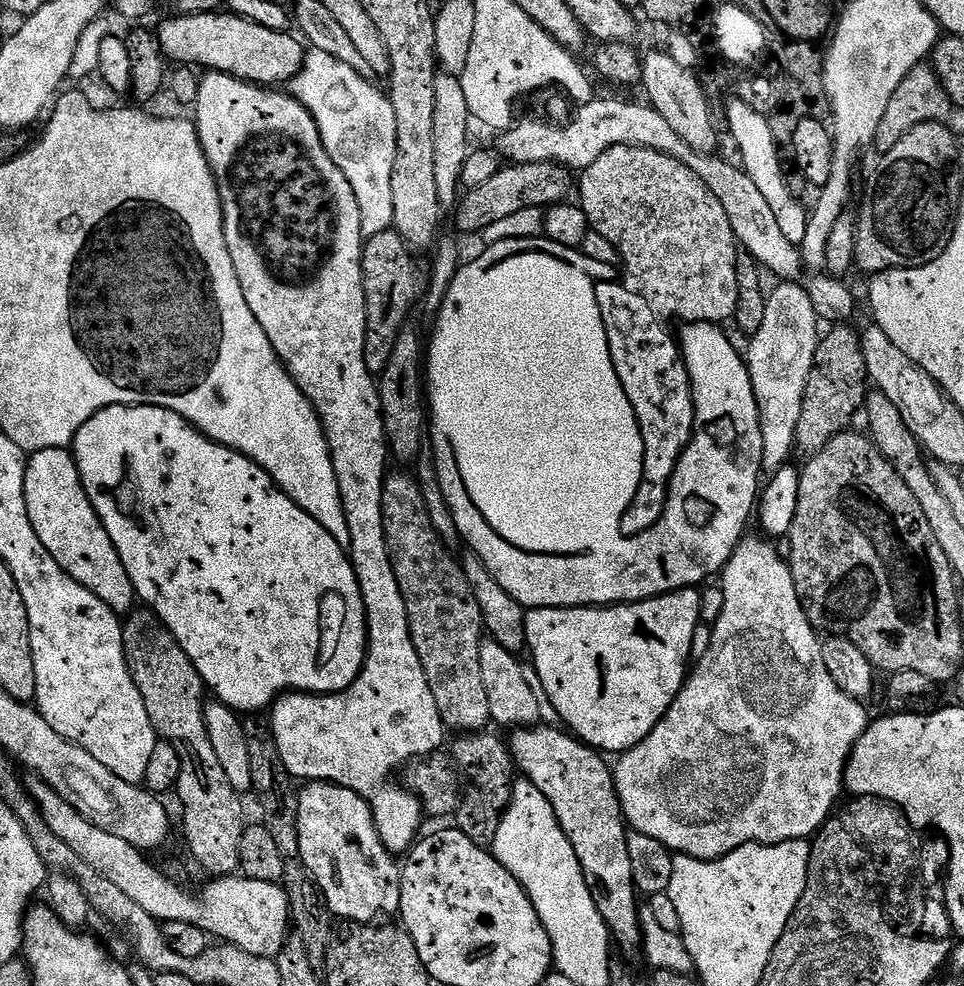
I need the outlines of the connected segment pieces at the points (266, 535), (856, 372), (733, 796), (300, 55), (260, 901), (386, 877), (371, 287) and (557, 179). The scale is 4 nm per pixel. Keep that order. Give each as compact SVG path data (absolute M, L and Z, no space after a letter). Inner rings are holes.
M115 404L103 408L82 430L78 430L74 441L76 465L82 474L82 482L102 526L106 526L106 534L110 534L110 542L118 550L122 558L122 566L126 566L126 574L130 574L130 582L134 586L137 597L145 600L147 607L155 612L170 634L186 650L190 662L204 679L217 701L230 706L236 713L256 712L259 708L267 709L276 703L278 697L290 692L311 692L313 694L331 694L345 692L351 688L358 678L365 655L368 651L368 618L364 611L364 599L358 586L356 571L352 568L349 553L334 542L330 534L302 506L298 506L276 483L262 466L254 463L250 457L244 456L228 448L225 444L215 444L209 436L203 436L193 424L188 423L176 412L165 408L155 408L149 404ZM336 592L336 612L340 615L340 633L336 636L336 649L329 660L320 660L320 607L327 596Z
M832 326L820 337L820 345L814 354L814 366L806 382L806 394L802 398L802 414L798 414L796 448L804 451L805 457L817 456L838 433L863 409L870 391L866 358L862 358L860 332L852 326Z
M745 535L722 569L724 601L722 614L718 617L718 622L712 625L710 650L706 650L702 659L695 661L682 690L674 698L668 713L660 719L658 726L654 726L648 737L623 753L617 759L620 761L614 764L616 793L627 827L631 831L647 834L650 838L658 838L658 842L662 842L662 846L666 846L674 854L693 856L699 860L721 860L726 854L747 844L781 844L791 840L808 840L815 836L837 807L836 799L841 799L844 767L848 765L852 747L858 742L858 738L862 738L870 723L865 705L843 692L838 682L830 678L830 670L826 670L826 662L822 662L821 637L806 618L788 561L775 552L775 543L756 536Z
M221 10L210 14L197 16L182 16L172 14L169 20L164 20L160 28L155 29L156 40L160 43L160 51L164 53L165 61L176 66L195 66L208 72L225 72L233 81L247 82L252 86L288 86L304 65L306 44L299 35L291 31L270 30L270 26L262 26L245 16L238 16L231 10Z
M39 778L29 779L27 785L42 818L46 818L46 826L50 826L50 830L54 830L54 834L62 838L62 842L66 842L66 846L70 846L70 850L74 850L74 854L86 862L86 866L94 866L102 878L110 878L114 886L119 886L155 920L190 922L206 930L209 937L238 946L250 954L276 958L283 951L290 939L290 913L288 895L280 884L254 882L246 875L237 874L209 879L209 884L201 892L192 893L194 891L166 878L166 874L156 864L152 865L144 857L147 855L141 849L94 826L94 822L84 817L65 793L57 792Z
M326 780L305 783L298 792L298 846L300 860L316 879L316 885L326 898L333 917L353 920L356 926L376 924L385 918L395 917L400 911L401 865L393 853L386 850L372 817L372 808L354 790Z
M395 230L367 237L362 254L362 278L366 298L366 342L364 357L369 372L379 374L386 370L394 342L398 334L409 323L408 315L416 303L421 303L426 291L426 272L412 256L407 244Z
M530 162L529 164L512 164L502 166L494 178L482 182L482 186L467 189L459 197L454 208L456 228L460 232L483 234L486 226L515 214L518 210L539 208L547 210L553 204L562 204L574 192L574 176L563 164L555 162Z

